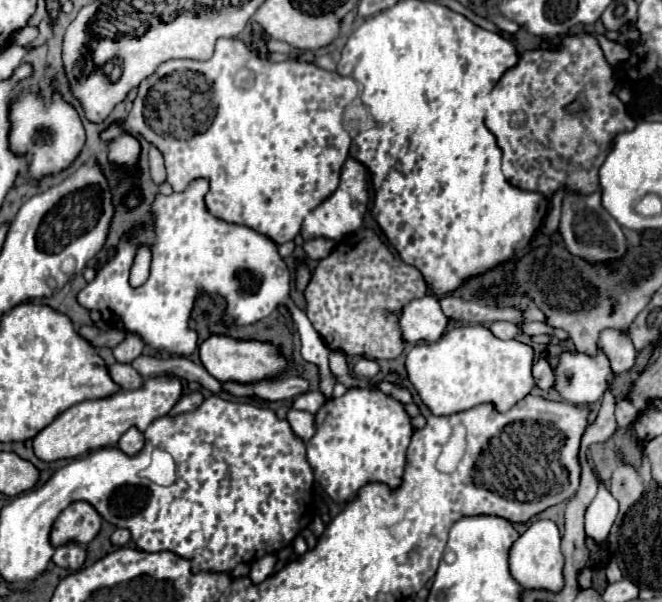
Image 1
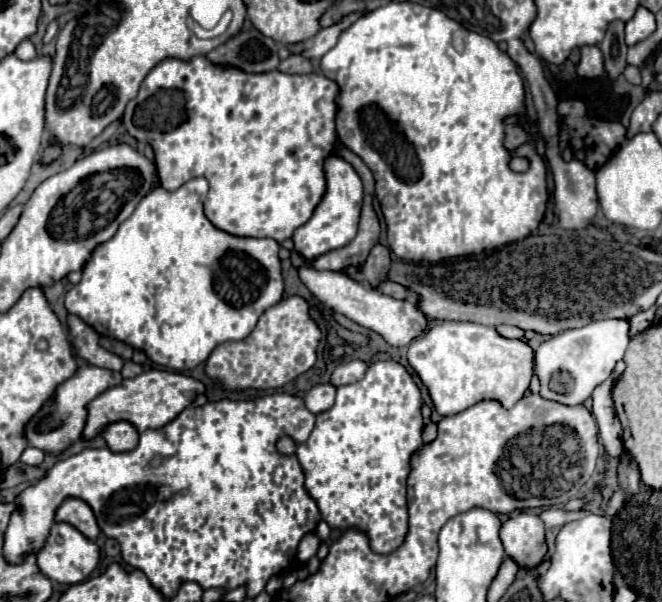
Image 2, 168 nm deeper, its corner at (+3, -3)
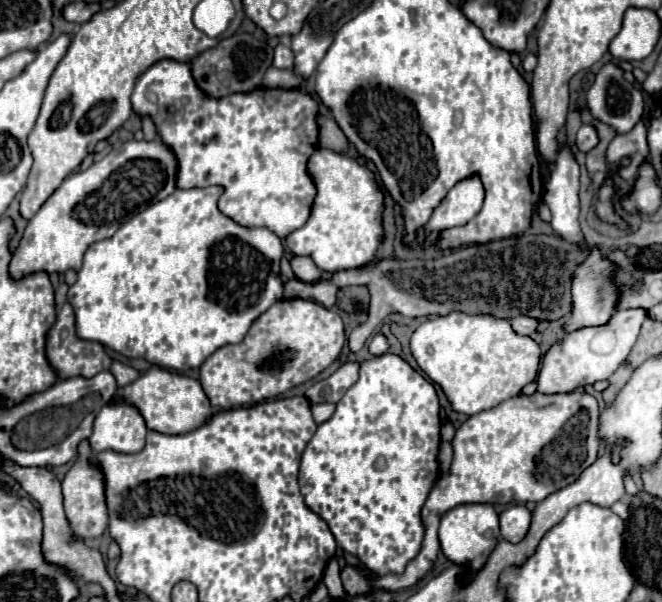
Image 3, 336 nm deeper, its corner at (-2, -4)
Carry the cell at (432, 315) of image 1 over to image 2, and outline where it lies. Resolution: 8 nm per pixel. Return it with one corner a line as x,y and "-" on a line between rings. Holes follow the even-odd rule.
312,265
298,267
298,275
300,275
302,283
314,293
314,297
320,303
332,307
336,313
346,315
354,323
380,333
392,347
408,345
414,337
418,337
426,329
426,317
422,317
422,313
418,313
418,309
414,309
414,301
408,301
408,299
398,301
398,299
388,297
368,285
354,281
352,277
348,277
344,273
318,271

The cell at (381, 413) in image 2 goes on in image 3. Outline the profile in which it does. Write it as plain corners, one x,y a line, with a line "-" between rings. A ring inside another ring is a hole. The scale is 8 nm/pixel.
381,354
361,364
359,380
337,402
335,414
319,424
303,452
299,486
305,504
327,522
337,546
377,574
401,574
421,548
425,528
419,512
439,476
439,428
439,400
433,384
403,358

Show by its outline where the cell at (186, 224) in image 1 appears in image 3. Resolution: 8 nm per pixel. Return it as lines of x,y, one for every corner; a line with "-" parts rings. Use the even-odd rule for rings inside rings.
221,186
175,190
165,200
155,202
155,204
147,206
145,210
141,210
137,216
133,216
129,222
125,222
111,238
93,242
87,248
77,282
69,288
69,294
67,294
67,300
75,310
75,326
77,326
79,338
101,342
101,344
109,346
111,350
125,354
129,358
145,358
151,364
171,368
171,370
183,370
183,372
191,370
191,368
199,368
217,348
243,340
243,334
247,334
247,326
251,326
251,322
255,322
255,318
259,318
259,314
263,314
269,306
273,306
275,302
279,302
283,298
283,282
281,282
281,270
279,270
279,262
283,256
283,244
267,228
245,228
245,226
235,224
231,218
219,214
217,200
221,194
223,194

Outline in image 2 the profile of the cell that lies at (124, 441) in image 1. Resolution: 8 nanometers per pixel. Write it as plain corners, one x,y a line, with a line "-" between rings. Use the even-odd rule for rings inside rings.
116,421
110,423
102,429
100,433
108,445
110,451
120,453
120,451
130,451
134,449
134,445
138,445
138,431
132,423
128,421

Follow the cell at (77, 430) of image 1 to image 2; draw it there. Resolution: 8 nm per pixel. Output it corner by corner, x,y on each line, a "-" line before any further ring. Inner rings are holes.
148,369
134,379
124,379
120,385
110,387
106,393
100,393
90,403
90,417
86,421
86,433
82,433
82,437
92,439
108,423
122,421
122,419
130,421
140,433
146,429
162,429
164,425
174,421
186,407
190,407
194,399
204,391
206,387
188,375
170,373
162,369

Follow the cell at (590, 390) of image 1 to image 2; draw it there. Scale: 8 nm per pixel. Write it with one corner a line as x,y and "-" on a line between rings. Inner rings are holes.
600,319
580,329
566,329
546,339
534,357
534,371
542,385
540,395
564,405
584,403
624,357
624,351
630,343
628,331
630,323
626,319

